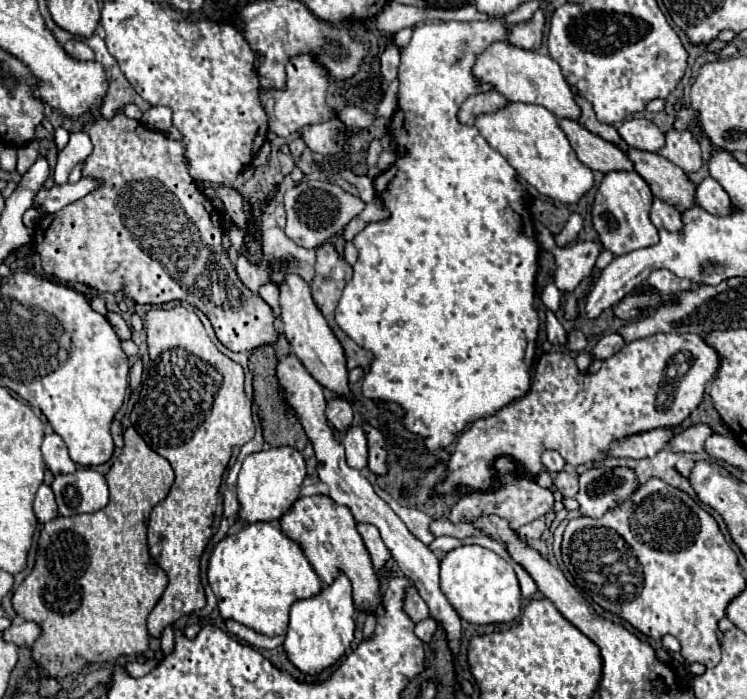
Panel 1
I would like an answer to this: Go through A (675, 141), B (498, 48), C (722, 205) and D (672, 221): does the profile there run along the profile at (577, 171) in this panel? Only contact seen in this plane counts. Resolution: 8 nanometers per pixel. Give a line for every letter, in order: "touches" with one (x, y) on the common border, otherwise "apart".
A: apart
B: touches (537, 105)
C: apart
D: apart

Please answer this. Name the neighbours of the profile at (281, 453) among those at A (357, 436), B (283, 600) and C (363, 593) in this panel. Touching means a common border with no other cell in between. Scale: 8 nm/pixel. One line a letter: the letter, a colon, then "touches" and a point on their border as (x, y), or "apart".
A: apart
B: touches (257, 521)
C: touches (288, 509)

